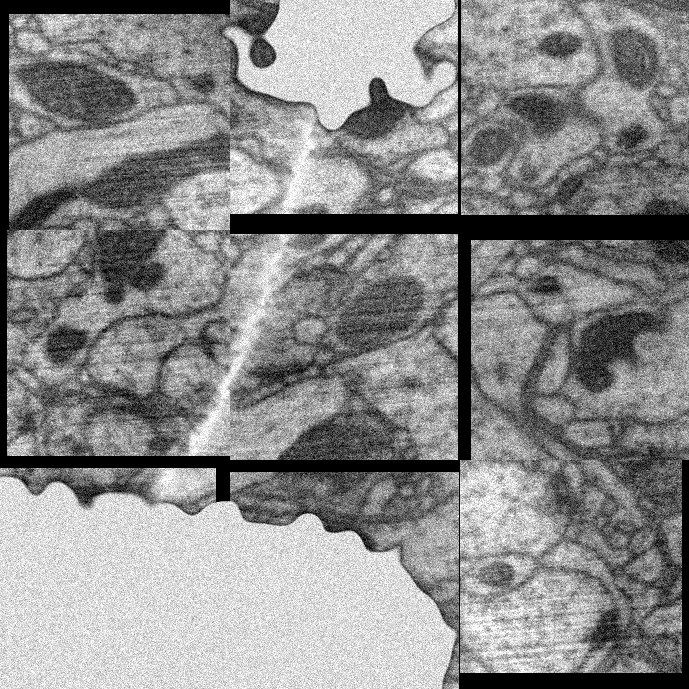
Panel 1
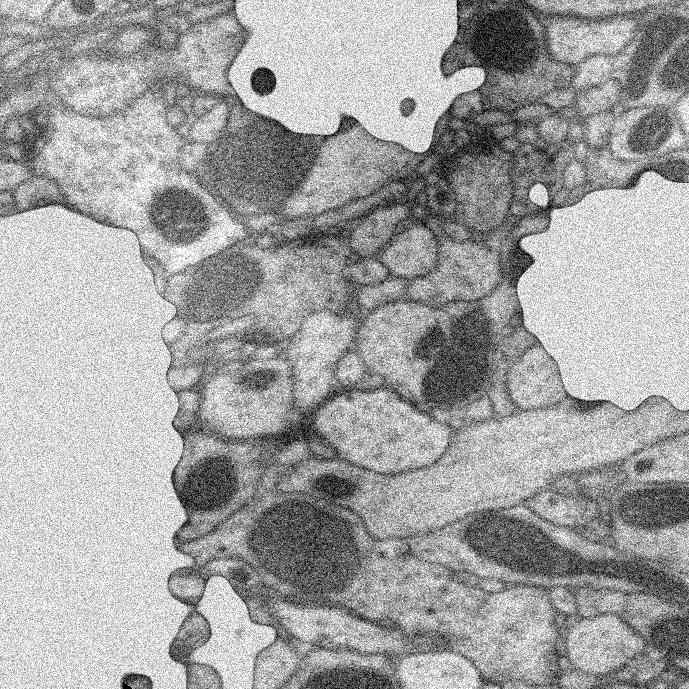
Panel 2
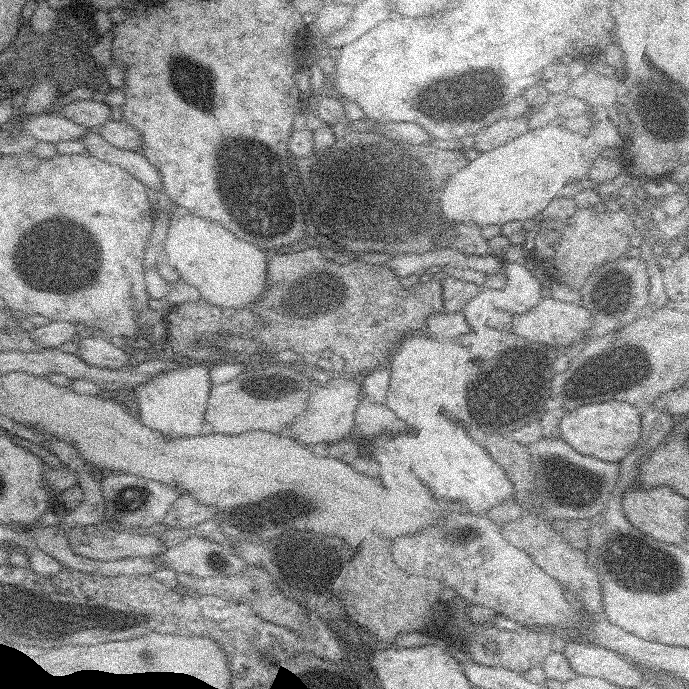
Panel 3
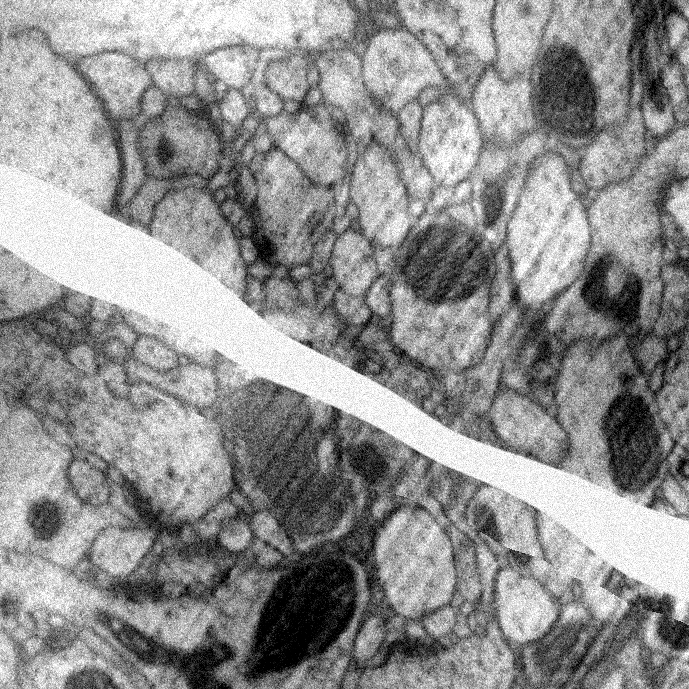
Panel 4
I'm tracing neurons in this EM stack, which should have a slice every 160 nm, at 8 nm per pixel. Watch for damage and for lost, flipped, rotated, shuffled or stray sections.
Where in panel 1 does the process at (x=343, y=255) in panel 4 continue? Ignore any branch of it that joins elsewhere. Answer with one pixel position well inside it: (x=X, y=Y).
(x=188, y=366)

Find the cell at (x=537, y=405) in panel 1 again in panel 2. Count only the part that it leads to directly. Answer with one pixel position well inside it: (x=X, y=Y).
(x=39, y=200)

